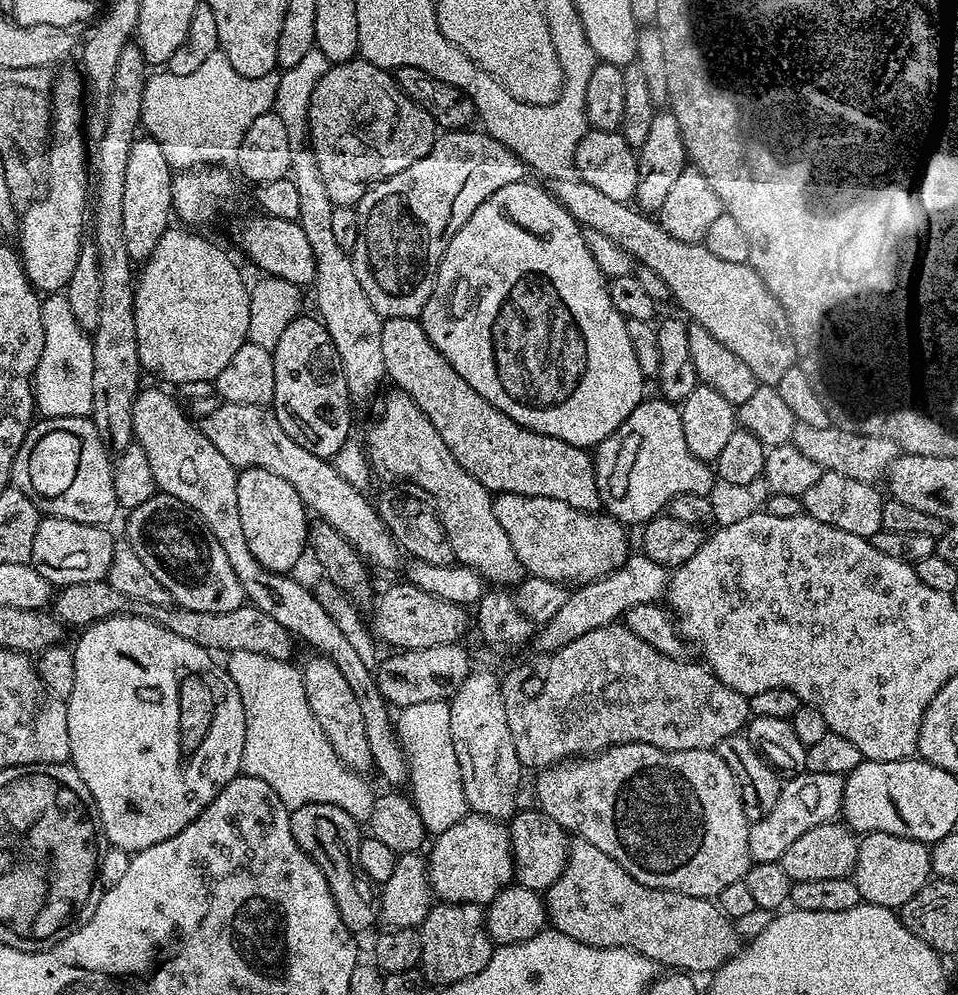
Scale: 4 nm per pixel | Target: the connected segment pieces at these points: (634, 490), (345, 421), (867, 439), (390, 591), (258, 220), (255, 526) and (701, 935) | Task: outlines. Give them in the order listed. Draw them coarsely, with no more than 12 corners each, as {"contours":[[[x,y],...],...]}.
{"contours":[[[640,401],[594,449],[603,511],[643,526],[714,468],[679,407]],[[301,314],[271,349],[282,430],[333,458],[354,401],[326,326]],[[797,423],[791,438],[820,469],[876,484],[895,442]],[[413,584],[371,605],[381,645],[454,644],[470,628],[461,605]],[[255,214],[240,248],[269,277],[316,279],[316,255],[299,220]],[[236,477],[246,542],[268,572],[306,552],[310,513],[286,478]],[[579,838],[551,927],[711,974],[742,947],[711,899],[646,886]]]}

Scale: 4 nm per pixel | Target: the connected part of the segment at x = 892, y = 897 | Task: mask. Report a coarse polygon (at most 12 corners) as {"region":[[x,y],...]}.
{"region":[[865,832],[863,903],[898,910],[933,879],[921,840]]}

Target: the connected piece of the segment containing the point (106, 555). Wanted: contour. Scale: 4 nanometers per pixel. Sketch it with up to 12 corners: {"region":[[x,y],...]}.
{"region":[[44,516],[30,563],[53,586],[103,580],[107,527]]}

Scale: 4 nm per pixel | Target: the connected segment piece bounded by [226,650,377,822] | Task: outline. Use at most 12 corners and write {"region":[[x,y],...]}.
{"region":[[229,652],[243,775],[290,810],[366,822],[377,793],[334,754],[301,669]]}

